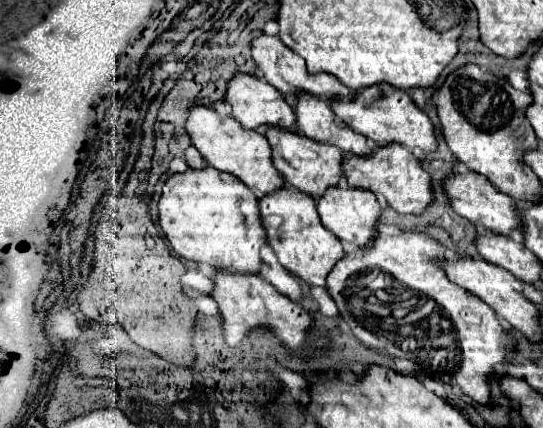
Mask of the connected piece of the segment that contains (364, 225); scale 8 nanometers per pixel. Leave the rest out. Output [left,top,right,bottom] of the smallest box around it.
[318,184,382,248]

